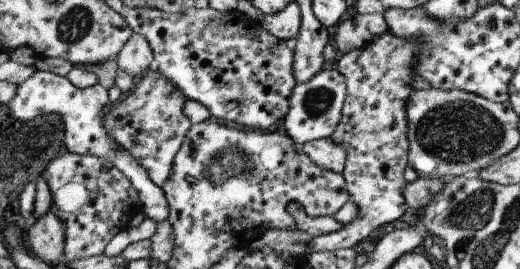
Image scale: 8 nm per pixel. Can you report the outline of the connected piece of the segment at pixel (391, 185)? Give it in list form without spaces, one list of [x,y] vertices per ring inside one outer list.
[[[388,28],[382,35],[375,37],[365,48],[350,51],[341,56],[338,69],[345,78],[346,93],[343,104],[341,124],[331,138],[343,143],[348,150],[344,177],[353,202],[359,207],[357,218],[342,229],[328,235],[312,237],[308,244],[313,252],[336,251],[355,248],[357,244],[368,238],[373,230],[379,231],[381,226],[399,218],[407,208],[403,192],[407,182],[403,179],[403,170],[409,165],[408,118],[406,117],[406,101],[412,94],[411,83],[414,81],[418,55],[422,50],[419,41],[393,37]]]

